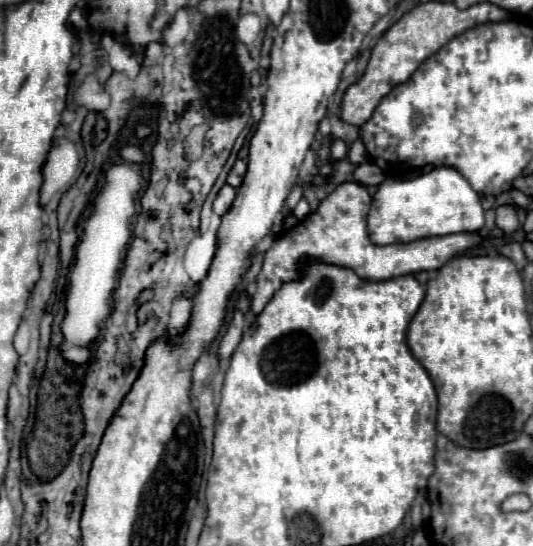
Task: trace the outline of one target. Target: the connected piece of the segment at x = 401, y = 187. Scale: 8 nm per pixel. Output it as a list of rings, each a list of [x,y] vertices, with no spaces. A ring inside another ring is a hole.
[[[437,167],[415,179],[385,179],[373,195],[367,231],[375,245],[409,243],[435,235],[475,233],[485,223],[479,193],[453,167]]]

